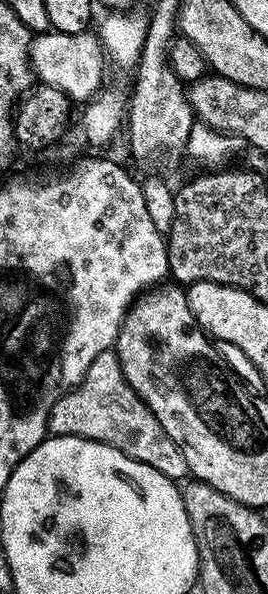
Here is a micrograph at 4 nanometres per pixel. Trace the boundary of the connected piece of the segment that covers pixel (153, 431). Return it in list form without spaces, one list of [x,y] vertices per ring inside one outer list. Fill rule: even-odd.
[[[113,349],[100,352],[100,356],[92,360],[88,372],[84,372],[80,384],[52,404],[46,428],[51,435],[60,438],[76,436],[108,444],[124,452],[124,456],[140,460],[169,478],[182,480],[187,477],[186,461],[180,448],[172,436],[160,428],[160,420],[152,416],[148,404],[144,404],[144,400],[140,400],[140,396],[130,387]]]

